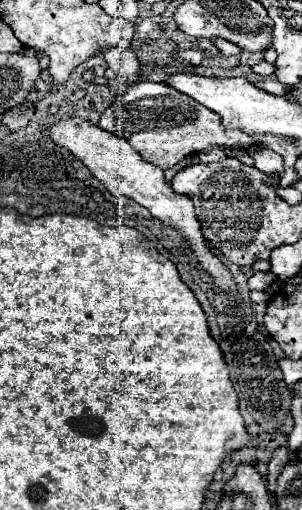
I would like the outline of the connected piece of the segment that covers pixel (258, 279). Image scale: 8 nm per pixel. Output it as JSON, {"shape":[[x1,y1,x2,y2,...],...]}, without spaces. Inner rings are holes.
{"shape":[[256,272,250,280,248,280,248,286,250,286,250,290,266,290,272,282,276,280,276,276,272,274,272,272]]}

